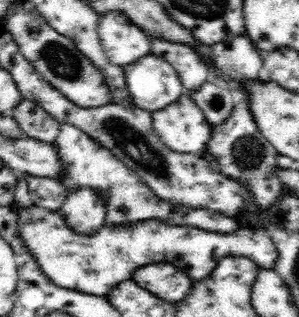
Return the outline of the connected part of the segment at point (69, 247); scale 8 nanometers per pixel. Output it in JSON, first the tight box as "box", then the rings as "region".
{"box":[16,205,278,297],"region":[[[32,205],[16,212],[18,236],[22,246],[34,256],[39,269],[54,285],[98,297],[108,293],[146,265],[170,264],[182,270],[192,281],[205,279],[223,257],[246,257],[259,267],[273,269],[278,259],[274,242],[265,228],[242,228],[231,234],[207,232],[195,227],[182,227],[146,220],[108,228],[102,226],[91,236],[82,236],[66,224],[57,211]]]}

